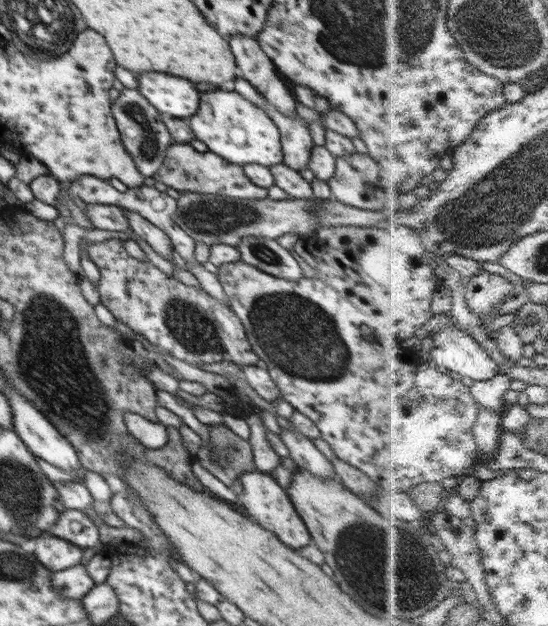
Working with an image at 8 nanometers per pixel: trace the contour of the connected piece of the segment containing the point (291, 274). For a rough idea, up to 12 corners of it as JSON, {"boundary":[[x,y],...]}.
{"boundary":[[246,236],[241,261],[290,280],[302,270],[276,238]]}

